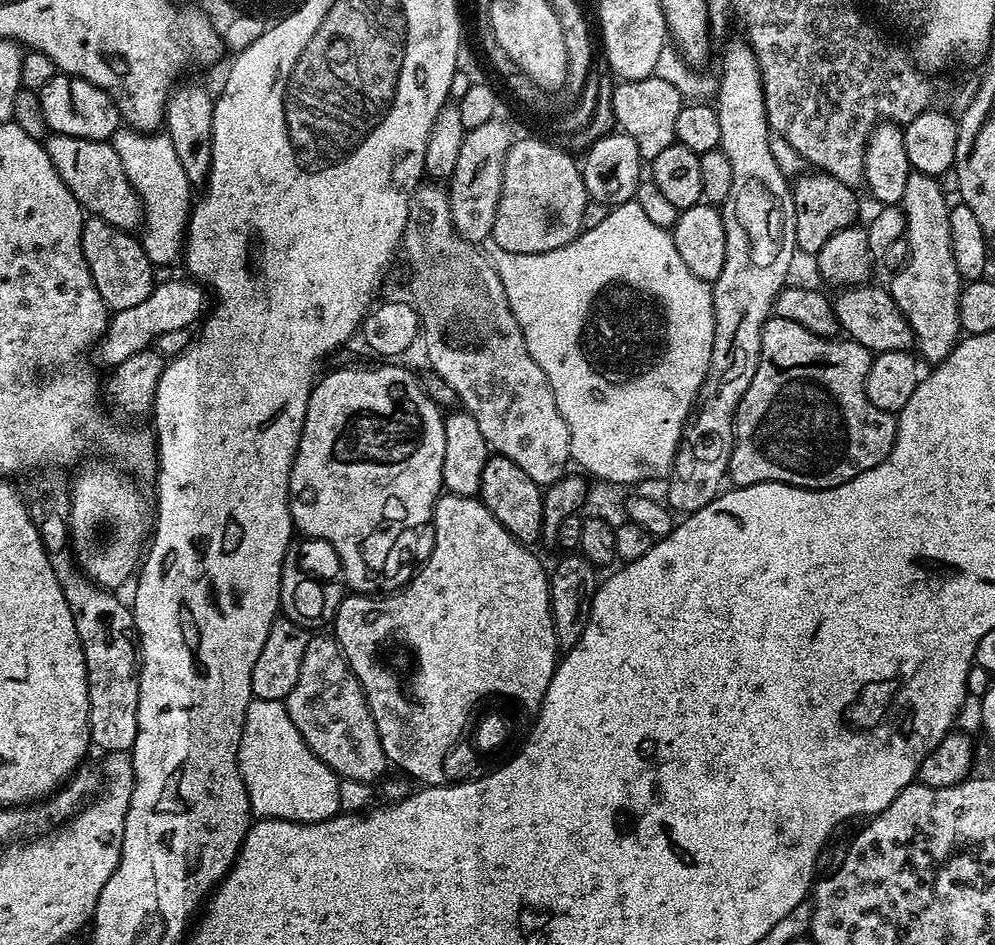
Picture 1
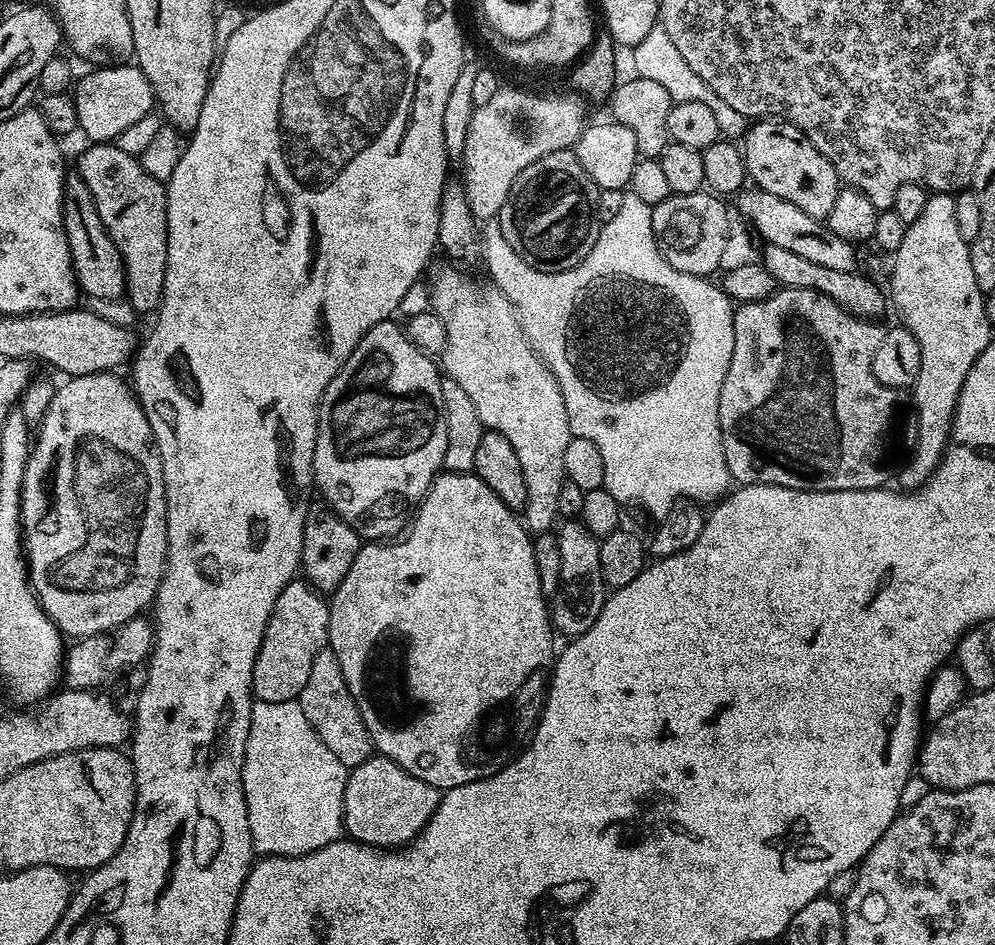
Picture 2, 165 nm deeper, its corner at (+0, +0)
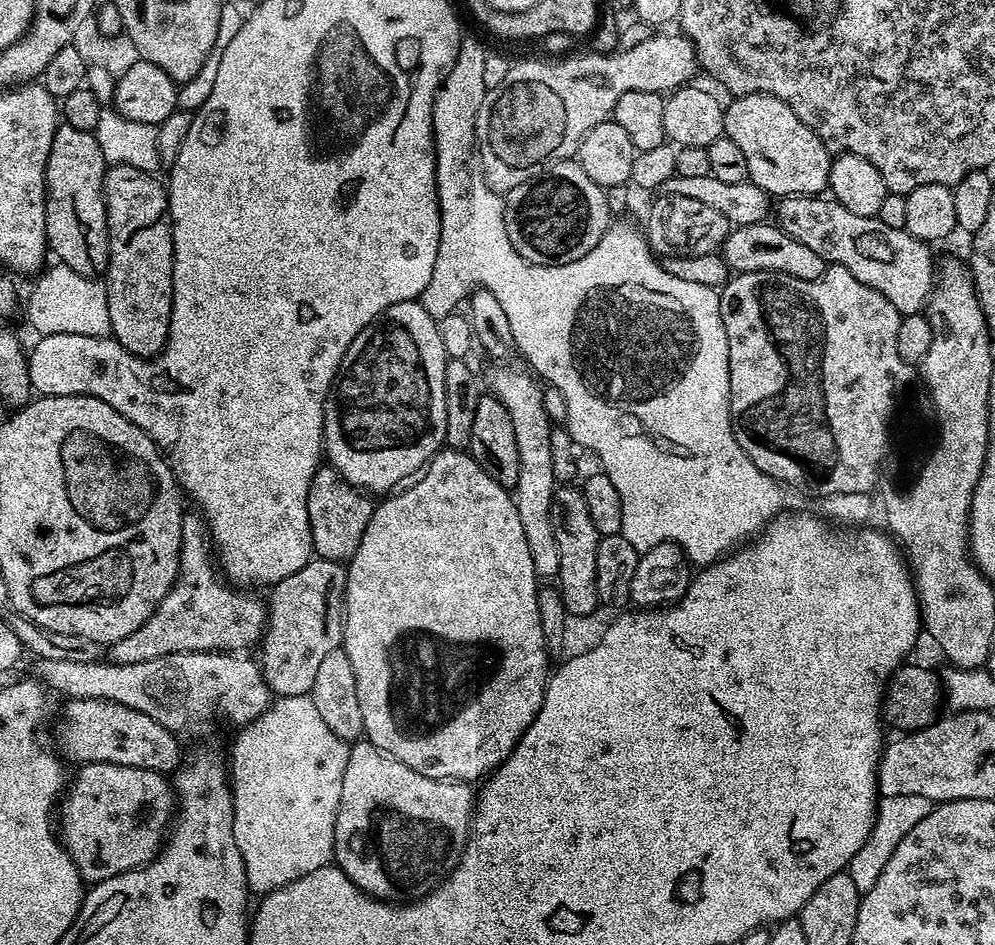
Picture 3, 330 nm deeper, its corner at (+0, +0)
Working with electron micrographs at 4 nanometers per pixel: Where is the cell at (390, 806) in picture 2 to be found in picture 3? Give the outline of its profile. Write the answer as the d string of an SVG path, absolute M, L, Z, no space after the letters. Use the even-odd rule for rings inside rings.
M366 738L353 743L348 750L346 774L342 774L342 798L334 822L332 854L336 867L352 879L369 898L404 902L433 891L456 867L464 853L468 829L472 822L474 788L468 782L426 778L418 770L410 770L398 758L386 754Z

